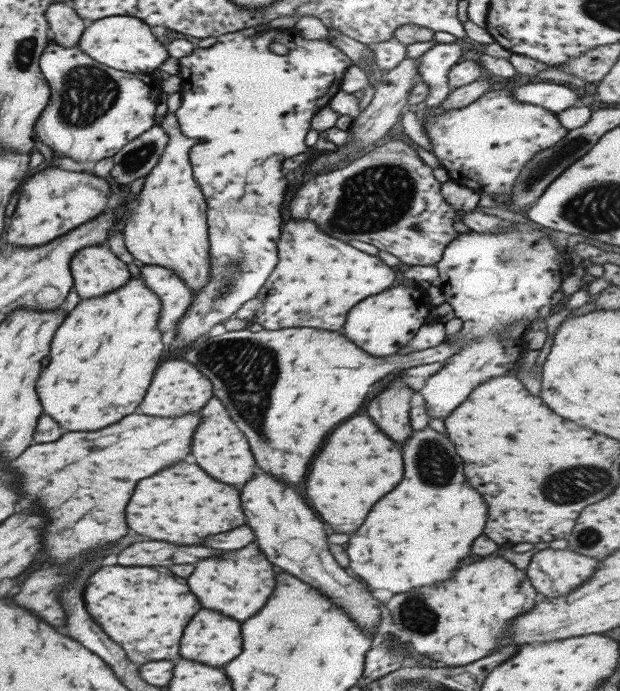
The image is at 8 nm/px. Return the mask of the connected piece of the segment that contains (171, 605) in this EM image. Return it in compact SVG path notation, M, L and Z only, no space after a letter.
M103 566L87 578L83 602L95 624L137 664L177 658L181 630L199 610L185 580L165 574L163 568Z

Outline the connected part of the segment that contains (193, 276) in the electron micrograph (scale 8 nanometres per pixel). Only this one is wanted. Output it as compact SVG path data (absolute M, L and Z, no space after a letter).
M173 112L166 113L159 127L169 142L157 164L146 174L137 207L125 220L122 234L127 252L144 265L163 266L179 276L191 294L197 294L209 282L209 245L207 240L206 208L203 193L193 179L187 150L193 144L179 132Z

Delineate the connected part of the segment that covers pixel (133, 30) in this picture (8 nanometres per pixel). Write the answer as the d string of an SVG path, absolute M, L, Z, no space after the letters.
M106 16L92 21L91 25L85 27L76 44L85 55L108 67L151 75L155 68L169 58L167 49L159 44L161 41L157 38L157 30L139 20L139 17Z

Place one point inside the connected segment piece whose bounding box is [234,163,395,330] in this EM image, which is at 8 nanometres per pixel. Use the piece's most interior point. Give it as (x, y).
(316, 280)

